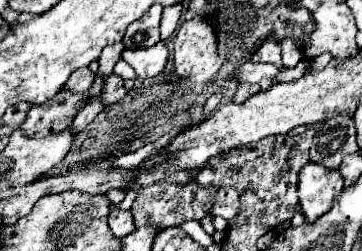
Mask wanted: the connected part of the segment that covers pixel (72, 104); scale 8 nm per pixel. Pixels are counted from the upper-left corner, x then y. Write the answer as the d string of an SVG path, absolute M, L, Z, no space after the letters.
M59 91L55 97L47 99L41 105L33 105L23 123L23 131L29 137L47 137L59 129L67 129L75 113L83 105L83 95L73 95Z

